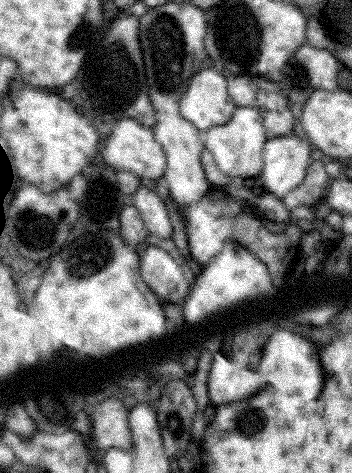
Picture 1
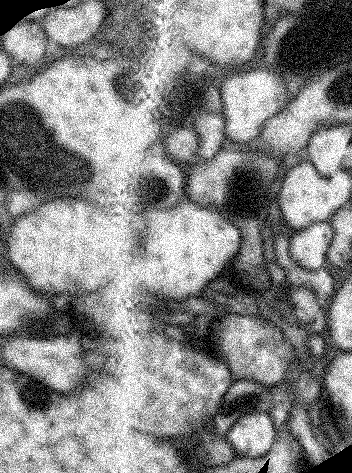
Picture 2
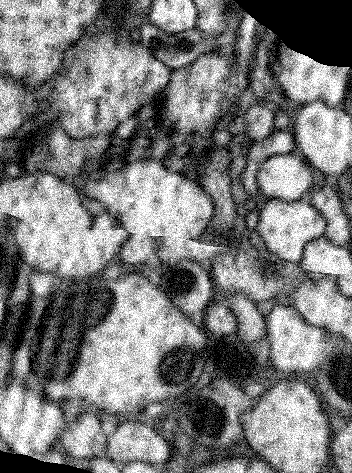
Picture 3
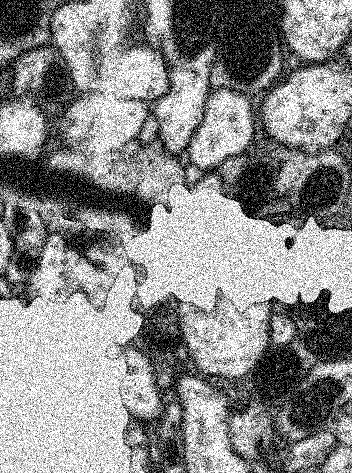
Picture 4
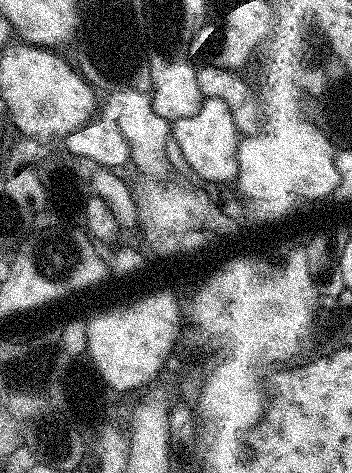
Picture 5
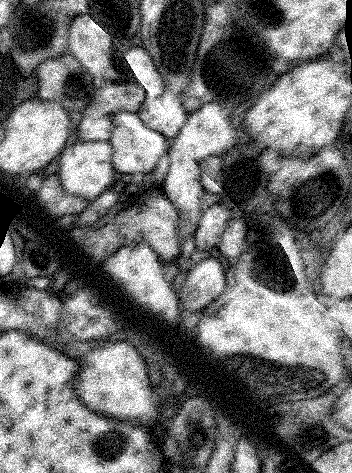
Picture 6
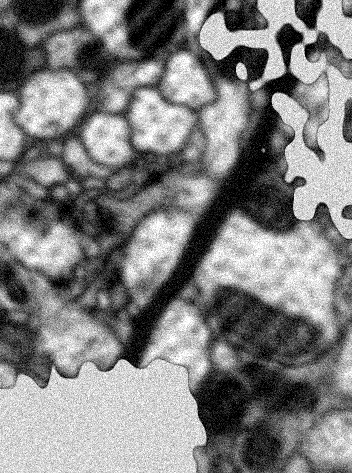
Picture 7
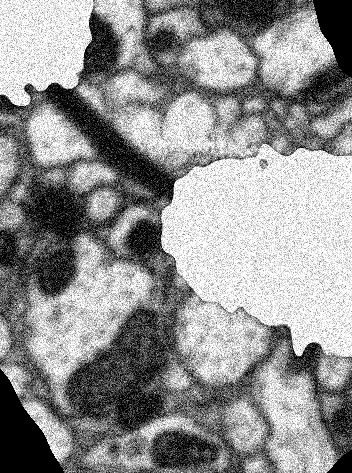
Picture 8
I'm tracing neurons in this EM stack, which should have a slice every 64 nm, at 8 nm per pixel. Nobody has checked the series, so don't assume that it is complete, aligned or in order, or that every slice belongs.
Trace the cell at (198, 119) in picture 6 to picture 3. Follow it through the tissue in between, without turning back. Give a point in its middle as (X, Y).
(295, 346)

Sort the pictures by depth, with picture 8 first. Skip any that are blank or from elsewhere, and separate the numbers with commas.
8, 2, 3, 4, 5, 7, 1, 6

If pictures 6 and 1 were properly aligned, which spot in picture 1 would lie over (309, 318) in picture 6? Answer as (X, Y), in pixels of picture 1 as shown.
(56, 313)

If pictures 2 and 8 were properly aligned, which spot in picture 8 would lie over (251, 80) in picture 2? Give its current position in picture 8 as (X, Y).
(38, 137)

